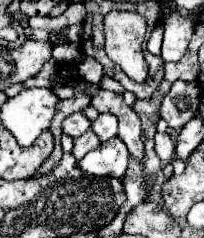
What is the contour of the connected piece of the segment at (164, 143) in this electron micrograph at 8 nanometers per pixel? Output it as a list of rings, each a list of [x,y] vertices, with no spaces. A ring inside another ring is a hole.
[[[156,133],[156,153],[162,161],[172,161],[174,141],[168,133]]]

